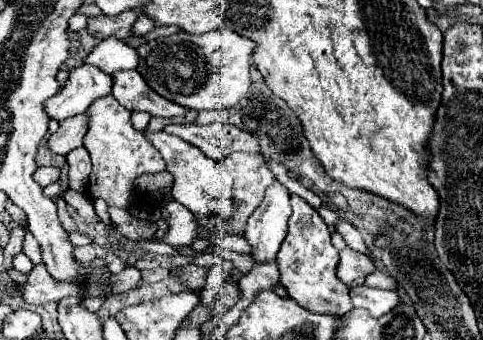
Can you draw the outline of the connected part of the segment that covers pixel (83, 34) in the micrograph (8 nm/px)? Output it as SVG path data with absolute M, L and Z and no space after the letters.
M87 28L80 31L78 35L81 46L87 53L90 53L92 49L100 43L99 39L92 37L92 35L88 33Z

